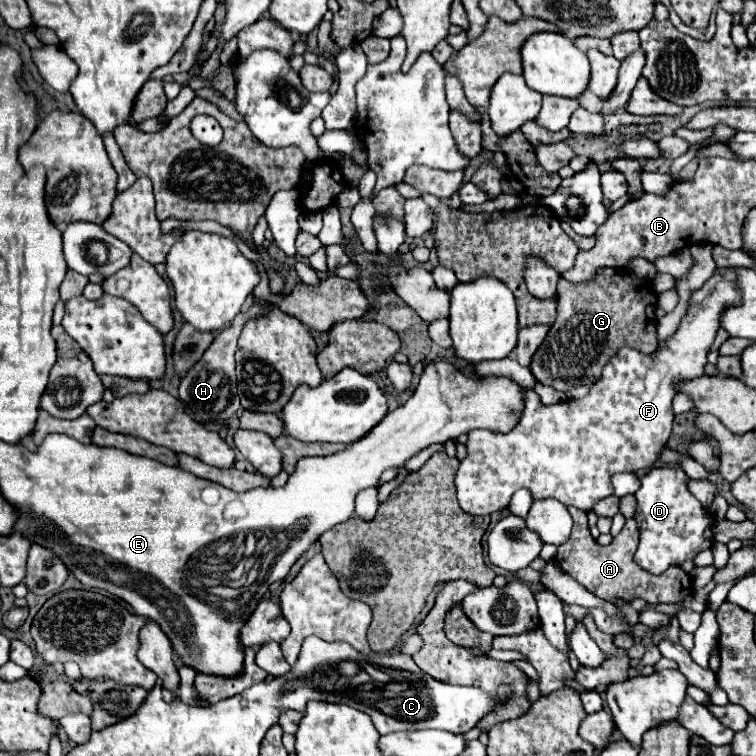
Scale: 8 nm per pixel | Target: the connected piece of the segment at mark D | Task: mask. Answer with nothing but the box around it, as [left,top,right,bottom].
[634,466,714,574]

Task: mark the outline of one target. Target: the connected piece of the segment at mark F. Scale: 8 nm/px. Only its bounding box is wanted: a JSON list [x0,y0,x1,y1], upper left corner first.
[454,268,742,516]

